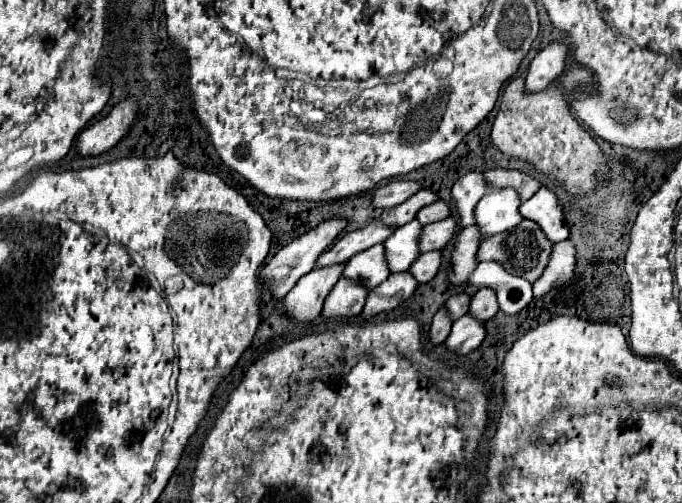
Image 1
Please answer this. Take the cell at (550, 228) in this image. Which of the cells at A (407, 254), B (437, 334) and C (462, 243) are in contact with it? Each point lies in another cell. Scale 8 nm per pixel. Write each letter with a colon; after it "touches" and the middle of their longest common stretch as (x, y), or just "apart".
A: apart
B: apart
C: apart

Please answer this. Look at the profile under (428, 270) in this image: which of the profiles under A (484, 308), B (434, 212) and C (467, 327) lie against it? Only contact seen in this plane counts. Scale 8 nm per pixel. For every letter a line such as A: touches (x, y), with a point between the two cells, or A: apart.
A: apart
B: apart
C: apart

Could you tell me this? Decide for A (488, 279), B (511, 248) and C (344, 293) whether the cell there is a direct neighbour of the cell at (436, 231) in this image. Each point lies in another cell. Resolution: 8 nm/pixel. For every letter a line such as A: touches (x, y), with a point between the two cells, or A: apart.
A: apart
B: apart
C: apart

